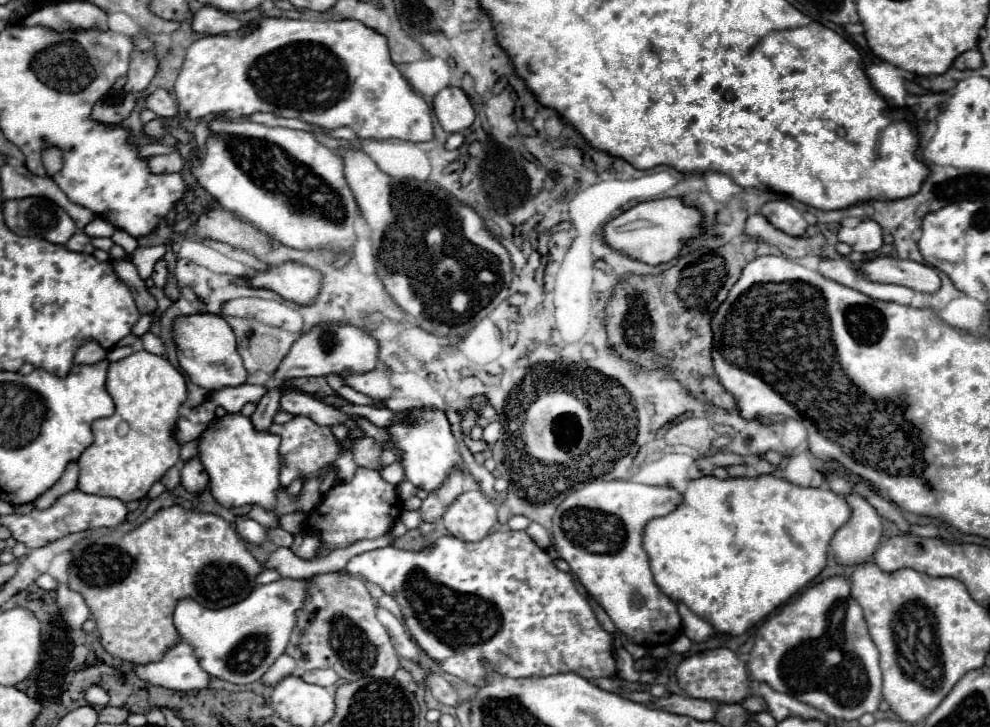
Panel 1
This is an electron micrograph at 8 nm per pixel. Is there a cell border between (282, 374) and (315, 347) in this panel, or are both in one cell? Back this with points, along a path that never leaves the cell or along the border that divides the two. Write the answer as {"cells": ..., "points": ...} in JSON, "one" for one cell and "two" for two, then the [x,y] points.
{"cells":"one","points":[[285,368]]}

